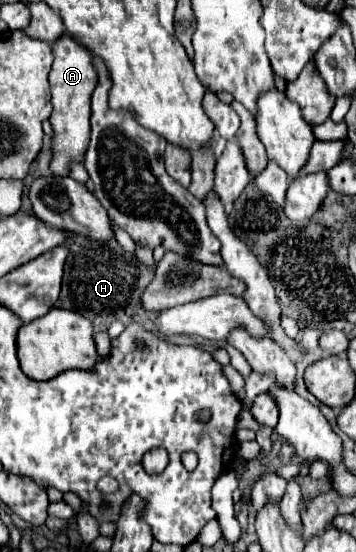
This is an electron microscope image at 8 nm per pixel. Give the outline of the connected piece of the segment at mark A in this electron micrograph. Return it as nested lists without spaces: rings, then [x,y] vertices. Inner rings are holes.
[[[64,34],[54,46],[54,64],[50,70],[50,92],[52,92],[52,114],[50,124],[54,130],[52,136],[52,176],[68,176],[72,162],[82,162],[88,136],[90,136],[90,90],[96,86],[96,70],[92,66],[92,56],[84,46],[72,40],[72,36]]]

